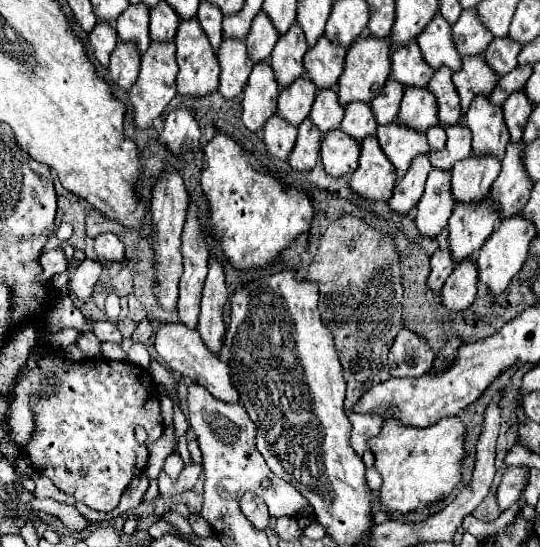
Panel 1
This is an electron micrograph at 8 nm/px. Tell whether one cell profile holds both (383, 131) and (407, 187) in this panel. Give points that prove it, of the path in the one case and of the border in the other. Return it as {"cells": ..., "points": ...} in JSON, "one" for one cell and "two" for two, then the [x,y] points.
{"cells":"two","points":[[397,179],[402,179],[402,176],[406,175],[406,172],[408,171],[410,164],[414,161],[414,158],[416,156],[429,153]]}

